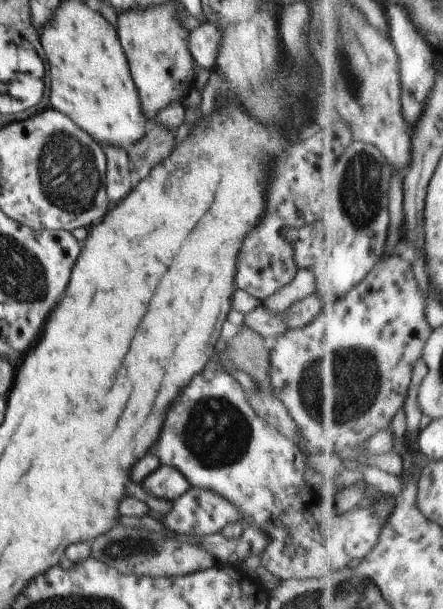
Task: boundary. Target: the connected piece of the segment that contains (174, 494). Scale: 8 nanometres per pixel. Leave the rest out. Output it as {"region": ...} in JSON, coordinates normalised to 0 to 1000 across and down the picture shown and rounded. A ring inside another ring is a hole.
{"region":[[[359,767],[327,790],[318,790],[318,803],[334,814],[388,824],[413,813],[431,800],[429,793],[391,767]]]}

